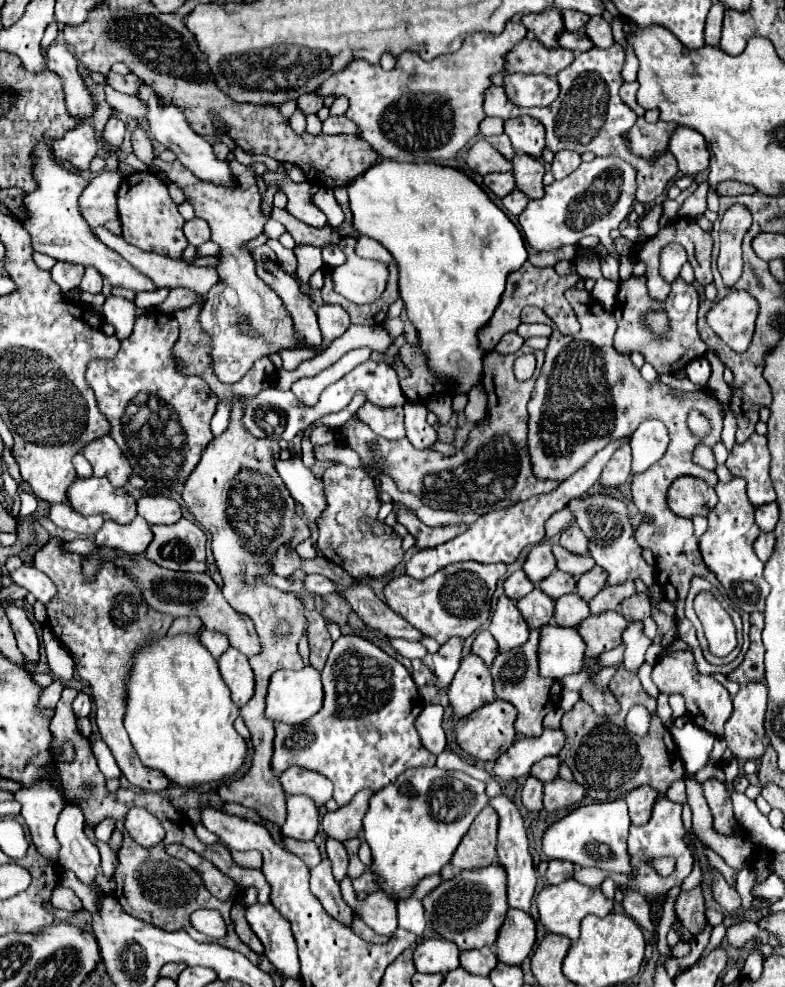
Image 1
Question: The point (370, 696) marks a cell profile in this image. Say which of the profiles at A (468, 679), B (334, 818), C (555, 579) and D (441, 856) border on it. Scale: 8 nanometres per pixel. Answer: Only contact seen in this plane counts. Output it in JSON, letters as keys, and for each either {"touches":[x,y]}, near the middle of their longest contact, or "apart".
{"A":"apart","B":{"touches":[355,795]},"C":"apart","D":{"touches":[401,774]}}

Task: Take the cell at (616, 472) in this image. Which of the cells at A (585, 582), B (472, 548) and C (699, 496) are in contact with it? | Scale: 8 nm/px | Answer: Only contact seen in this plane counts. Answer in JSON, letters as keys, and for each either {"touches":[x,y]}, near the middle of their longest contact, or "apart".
{"A":"apart","B":{"touches":[609,459]},"C":"apart"}

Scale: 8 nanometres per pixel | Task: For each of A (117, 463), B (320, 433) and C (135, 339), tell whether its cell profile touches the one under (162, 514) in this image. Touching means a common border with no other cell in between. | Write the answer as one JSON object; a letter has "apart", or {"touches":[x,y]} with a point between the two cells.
{"A":"apart","B":"apart","C":{"touches":[164,495]}}

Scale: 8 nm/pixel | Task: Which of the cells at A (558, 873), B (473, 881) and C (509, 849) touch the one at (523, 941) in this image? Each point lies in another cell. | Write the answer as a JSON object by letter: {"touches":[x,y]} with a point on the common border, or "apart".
{"A":"apart","B":{"touches":[501,927]},"C":{"touches":[519,908]}}

